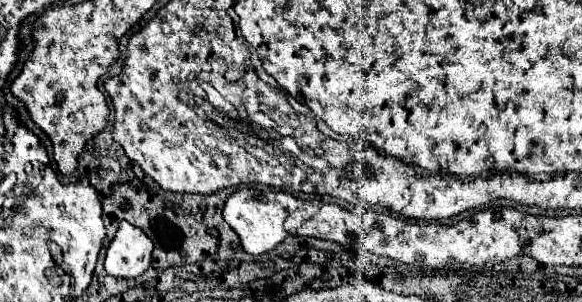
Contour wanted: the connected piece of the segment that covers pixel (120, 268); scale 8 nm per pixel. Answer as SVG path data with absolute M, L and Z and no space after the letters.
M123 220L107 248L105 270L115 278L137 278L151 266L151 252L153 242L147 234Z

